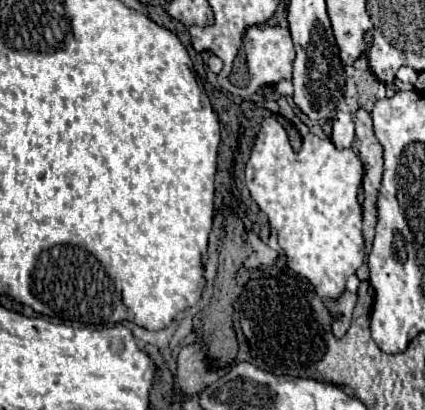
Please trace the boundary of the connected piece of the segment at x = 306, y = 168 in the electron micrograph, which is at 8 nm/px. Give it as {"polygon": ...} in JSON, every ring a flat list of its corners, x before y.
{"polygon":[[274,117,264,119,246,163,246,187,258,207,268,215,270,227,276,229,278,243,288,257,288,267,306,277,322,299,338,297,344,291,346,277,356,273,366,255,362,239,362,207,358,203,360,181,362,165,352,149,338,151,330,141,318,139,310,133,302,139,302,149,294,153,282,125]]}

